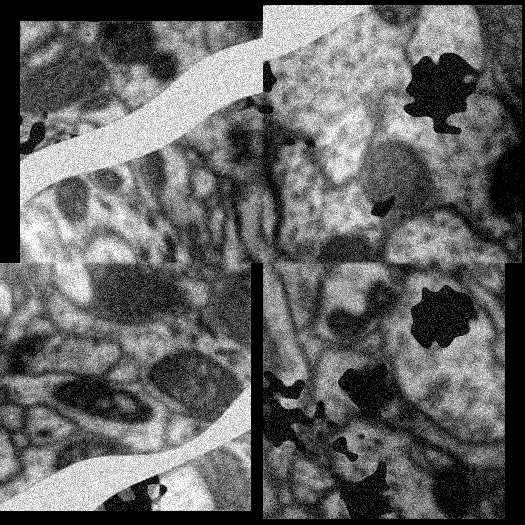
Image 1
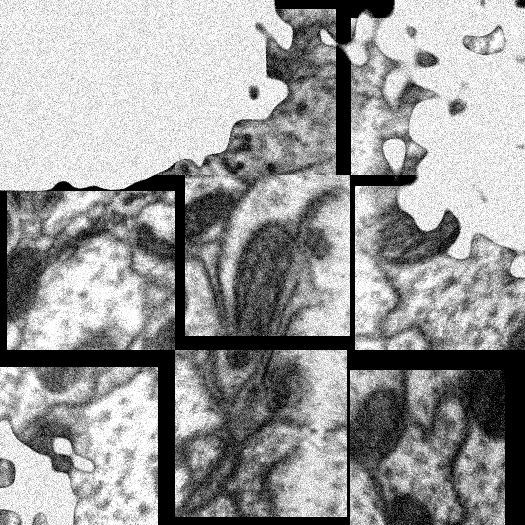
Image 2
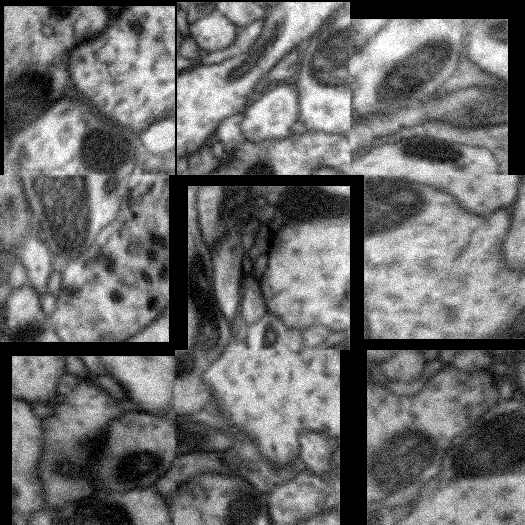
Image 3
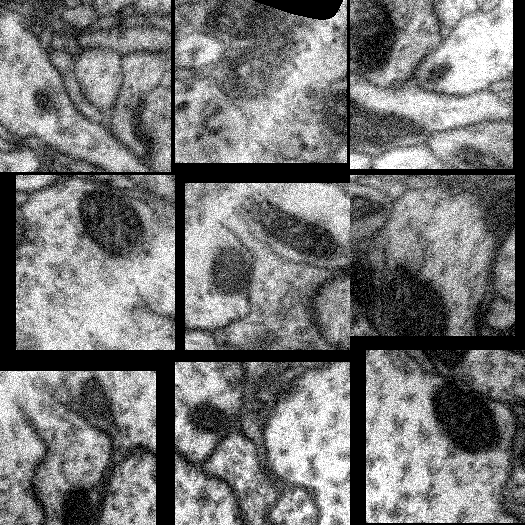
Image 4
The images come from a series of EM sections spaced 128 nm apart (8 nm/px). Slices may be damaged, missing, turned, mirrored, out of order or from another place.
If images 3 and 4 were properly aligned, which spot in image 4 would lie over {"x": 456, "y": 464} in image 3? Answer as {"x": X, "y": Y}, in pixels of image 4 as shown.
{"x": 444, "y": 395}

